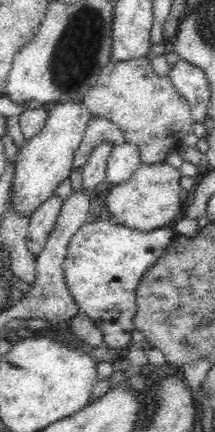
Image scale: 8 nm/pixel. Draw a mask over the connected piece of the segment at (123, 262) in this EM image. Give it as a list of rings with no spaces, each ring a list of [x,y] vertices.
[[[99,218],[94,222],[87,221],[71,236],[63,263],[66,285],[81,312],[95,320],[103,330],[106,346],[125,349],[132,344],[131,318],[135,313],[137,282],[178,235],[171,228],[141,231],[117,224],[111,218]]]

